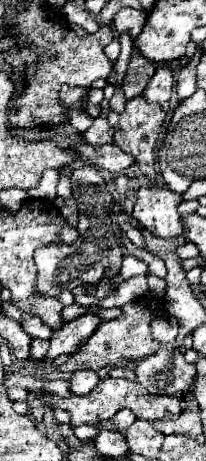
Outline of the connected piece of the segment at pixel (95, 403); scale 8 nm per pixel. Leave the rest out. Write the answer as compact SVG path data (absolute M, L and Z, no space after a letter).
M104 379L86 397L70 395L68 399L62 399L58 395L52 395L48 399L48 393L42 393L42 395L46 397L46 401L50 401L54 405L54 409L66 409L72 415L72 421L70 421L72 427L86 425L86 423L98 423L98 421L104 421L104 419L112 419L116 411L120 411L120 409L132 409L134 415L138 419L144 419L144 421L176 419L182 413L182 407L180 407L180 399L178 397L150 395L148 391L144 391L144 387L140 387L140 383L128 381L128 379Z

